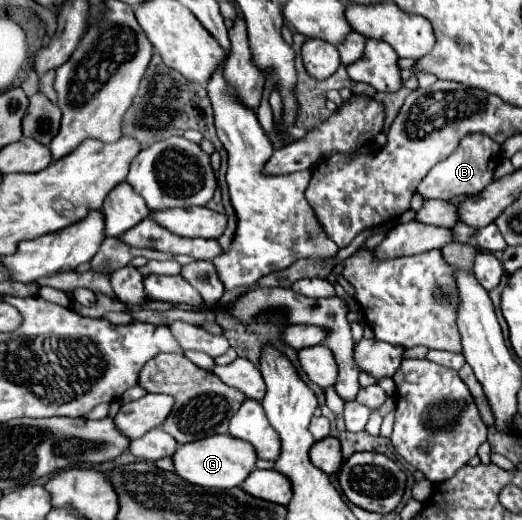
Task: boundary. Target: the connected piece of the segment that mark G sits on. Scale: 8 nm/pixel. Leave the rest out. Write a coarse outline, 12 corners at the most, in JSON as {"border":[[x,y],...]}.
{"border":[[230,435],[180,445],[180,479],[216,489],[238,487],[256,451]]}

